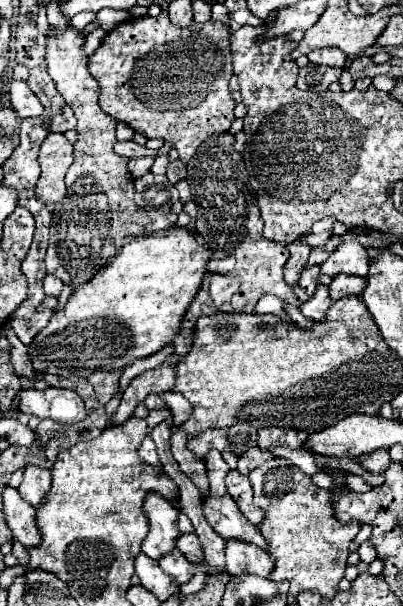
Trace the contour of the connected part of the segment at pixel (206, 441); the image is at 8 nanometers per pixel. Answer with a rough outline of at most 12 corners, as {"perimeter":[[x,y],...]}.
{"perimeter":[[227,428],[205,430],[189,440],[203,458],[209,450],[229,450]]}

